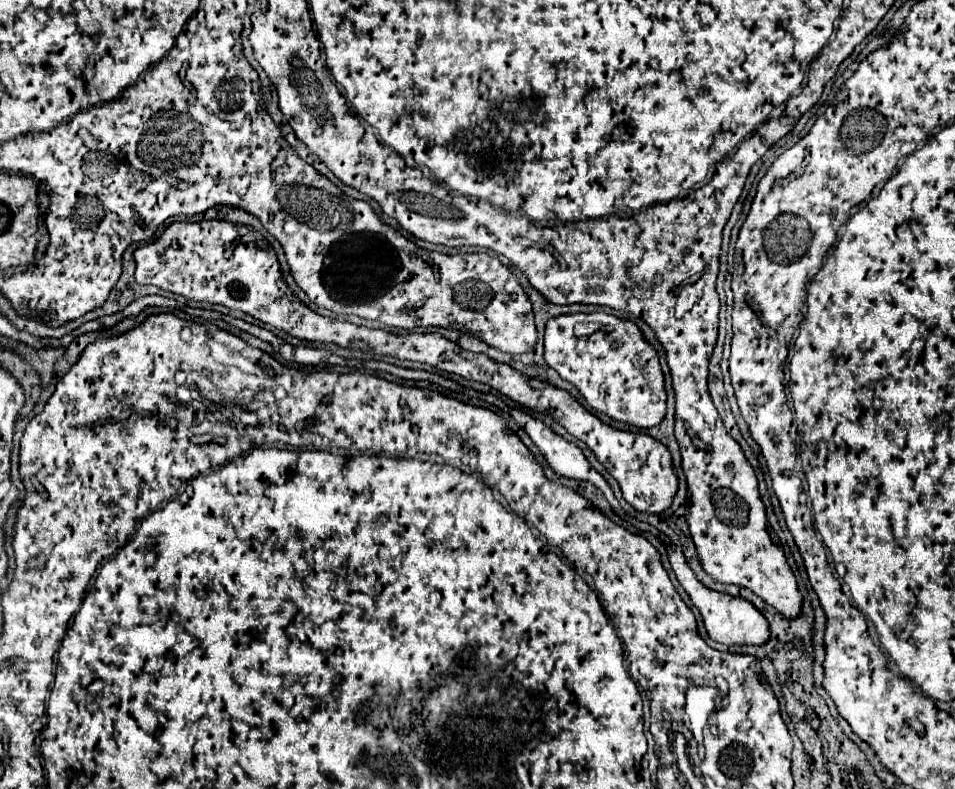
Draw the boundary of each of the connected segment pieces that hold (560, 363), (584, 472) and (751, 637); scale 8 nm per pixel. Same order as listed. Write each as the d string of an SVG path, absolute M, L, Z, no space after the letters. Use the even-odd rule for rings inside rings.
M606 313L554 317L546 323L544 361L556 369L562 379L576 385L590 407L616 421L648 429L664 419L666 391L658 355L644 341L640 329L630 321L622 321ZM580 321L600 323L600 329L588 337L578 337L574 335L574 325Z
M508 409L508 413L512 415L512 419L530 435L530 439L534 441L534 445L540 449L540 453L544 455L544 459L548 461L548 465L552 467L552 471L556 473L556 475L562 475L562 477L570 477L570 479L576 479L576 481L590 481L590 483L594 483L602 493L604 493L604 497L608 499L608 503L622 515L622 509L618 509L618 501L616 501L616 497L614 497L614 493L612 493L612 489L610 489L610 485L604 481L604 477L586 461L586 457L582 455L582 451L576 447L576 445L572 445L572 443L568 443L566 439L562 439L560 435L556 435L550 427L546 427L542 421L538 421L538 419L534 419L534 417L530 417L526 411L518 411L518 409Z
M676 545L676 549L668 549L668 555L670 555L670 565L676 573L676 579L680 581L680 585L686 589L686 593L690 595L692 603L696 605L696 609L700 611L702 619L704 619L704 625L706 625L706 631L710 635L712 641L716 643L724 643L724 645L742 645L742 643L752 643L752 645L762 645L768 641L770 637L770 631L768 631L768 621L764 619L764 615L746 599L742 599L740 595L738 597L732 597L728 593L718 593L718 591L712 591L708 589L706 585L702 585L696 575L692 573L692 569L688 567L686 563L686 557L682 553L682 549Z

